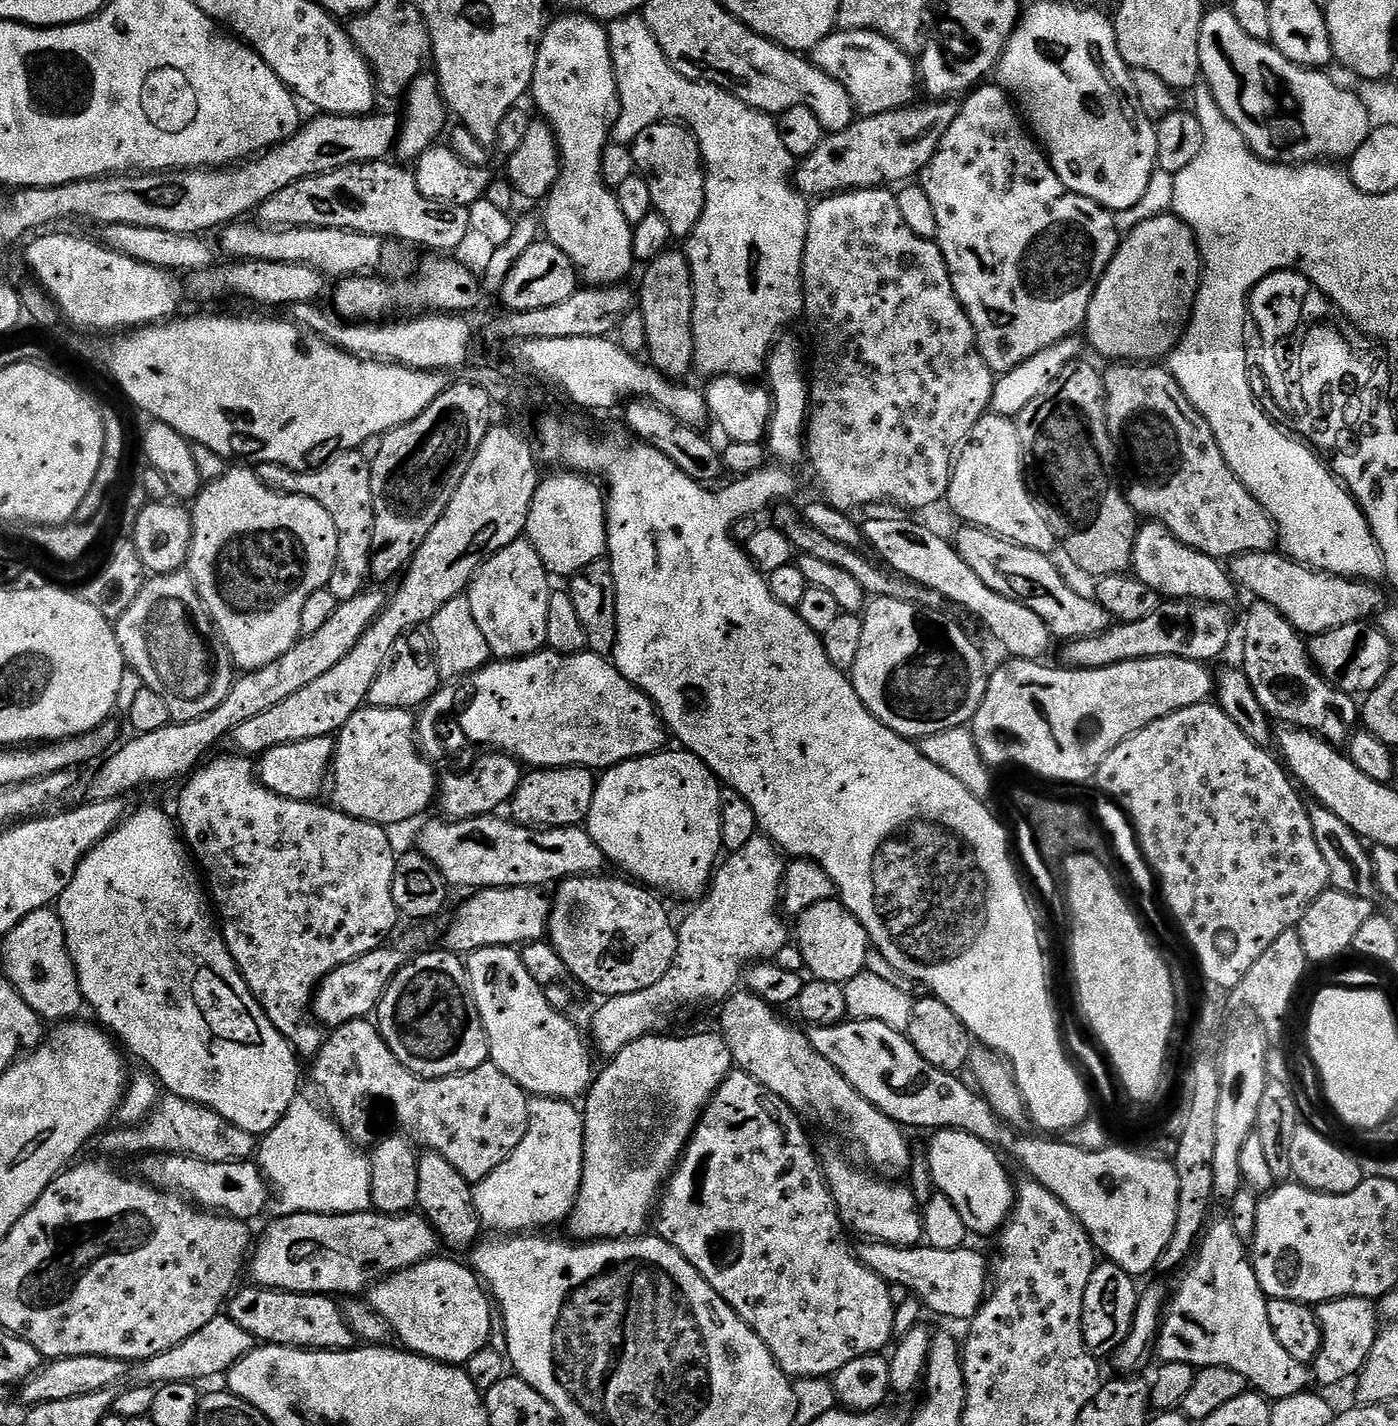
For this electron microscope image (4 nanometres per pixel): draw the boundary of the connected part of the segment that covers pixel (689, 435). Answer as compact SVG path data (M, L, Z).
M636 398L624 410L624 420L628 423L629 428L627 431L639 443L654 446L654 450L660 450L662 454L666 454L666 458L670 458L670 462L674 462L674 466L678 466L682 474L686 474L692 480L709 482L708 480L718 479L720 472L725 471L721 449L719 447L716 449L700 433L700 430L683 424L678 418L674 418L674 414L662 410L662 406L651 404L649 400Z

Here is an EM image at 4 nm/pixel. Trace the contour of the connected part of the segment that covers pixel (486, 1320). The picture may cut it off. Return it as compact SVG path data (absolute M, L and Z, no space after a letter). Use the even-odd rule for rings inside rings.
M440 1259L423 1260L376 1281L366 1300L392 1327L395 1339L401 1340L407 1351L443 1364L464 1366L478 1350L489 1347L494 1304L481 1277L467 1263Z

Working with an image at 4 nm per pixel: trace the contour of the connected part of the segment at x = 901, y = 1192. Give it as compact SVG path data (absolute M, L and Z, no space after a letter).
M825 1159L822 1171L836 1203L836 1216L845 1224L845 1229L853 1228L858 1235L864 1236L860 1238L899 1248L914 1248L923 1241L924 1218L918 1211L918 1201L911 1187L891 1184L880 1177L883 1175L863 1172L848 1160Z

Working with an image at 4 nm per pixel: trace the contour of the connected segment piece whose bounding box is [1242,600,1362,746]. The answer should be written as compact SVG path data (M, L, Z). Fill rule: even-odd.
M1261 600L1252 602L1248 608L1248 617L1244 620L1242 671L1246 674L1250 686L1254 686L1254 695L1262 705L1262 710L1266 710L1266 714L1273 721L1281 720L1281 725L1314 732L1328 743L1340 746L1351 737L1354 729L1361 723L1362 712L1358 707L1357 697L1353 693L1336 688L1312 667L1305 637L1297 632L1294 626L1290 626L1290 622L1286 622L1286 618L1282 618L1282 614L1274 610L1274 606Z

